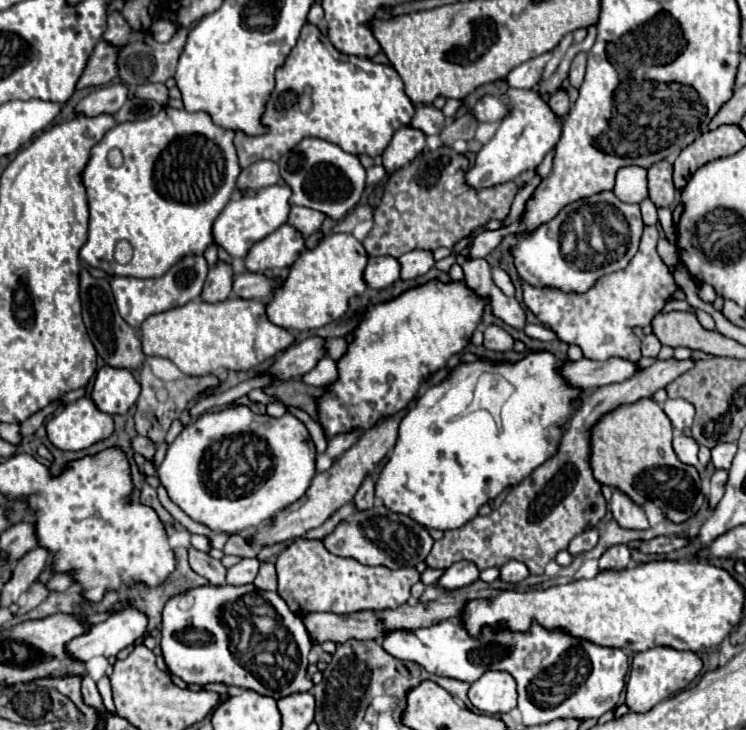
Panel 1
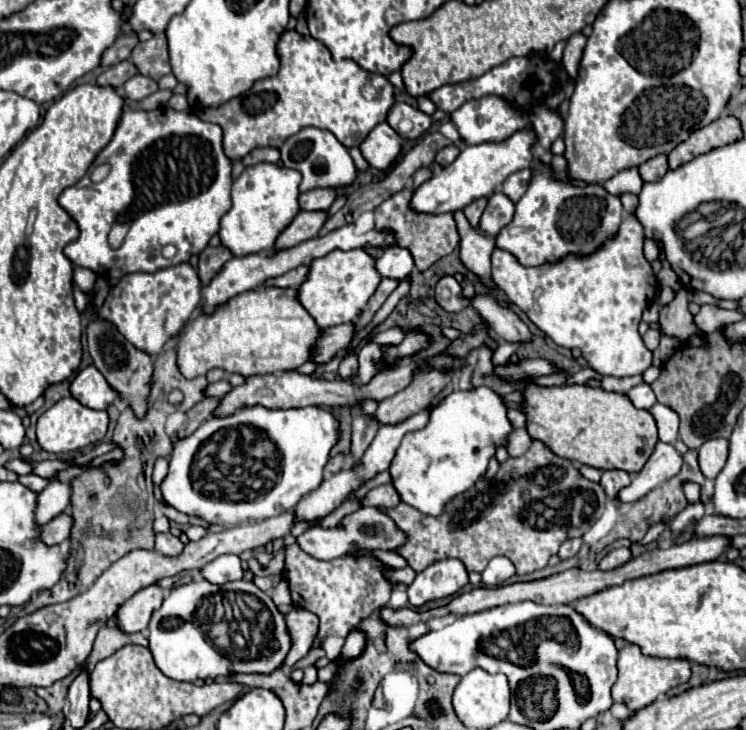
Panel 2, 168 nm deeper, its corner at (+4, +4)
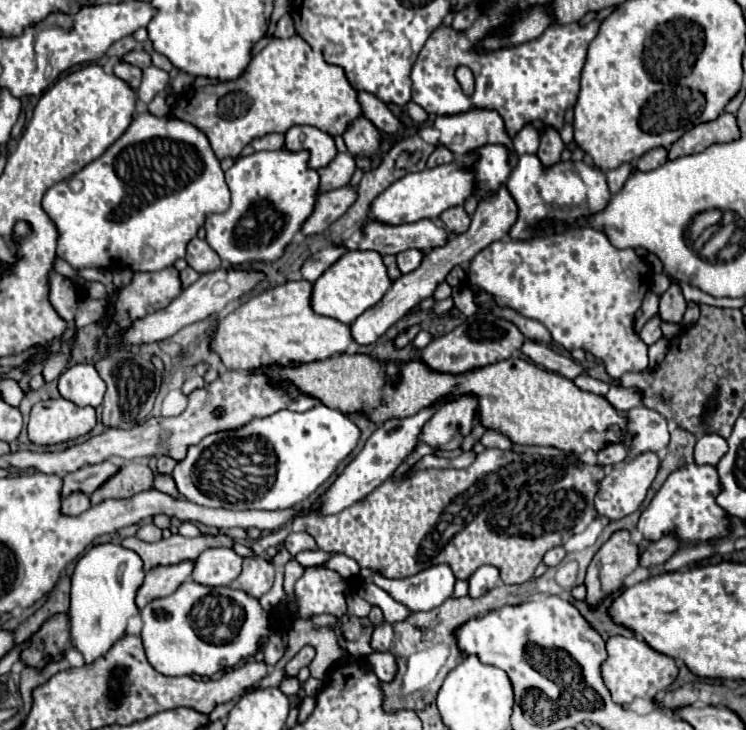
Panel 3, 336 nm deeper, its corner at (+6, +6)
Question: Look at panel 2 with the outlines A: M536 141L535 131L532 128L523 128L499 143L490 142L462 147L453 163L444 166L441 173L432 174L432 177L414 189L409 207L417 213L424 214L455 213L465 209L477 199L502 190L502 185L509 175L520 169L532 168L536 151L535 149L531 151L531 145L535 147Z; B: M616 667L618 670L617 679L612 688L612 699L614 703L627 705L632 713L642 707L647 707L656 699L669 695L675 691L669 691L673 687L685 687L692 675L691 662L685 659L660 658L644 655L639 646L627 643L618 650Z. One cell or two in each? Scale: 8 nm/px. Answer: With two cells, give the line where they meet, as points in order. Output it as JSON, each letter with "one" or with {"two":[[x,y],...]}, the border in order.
{"A":"one","B":"one"}

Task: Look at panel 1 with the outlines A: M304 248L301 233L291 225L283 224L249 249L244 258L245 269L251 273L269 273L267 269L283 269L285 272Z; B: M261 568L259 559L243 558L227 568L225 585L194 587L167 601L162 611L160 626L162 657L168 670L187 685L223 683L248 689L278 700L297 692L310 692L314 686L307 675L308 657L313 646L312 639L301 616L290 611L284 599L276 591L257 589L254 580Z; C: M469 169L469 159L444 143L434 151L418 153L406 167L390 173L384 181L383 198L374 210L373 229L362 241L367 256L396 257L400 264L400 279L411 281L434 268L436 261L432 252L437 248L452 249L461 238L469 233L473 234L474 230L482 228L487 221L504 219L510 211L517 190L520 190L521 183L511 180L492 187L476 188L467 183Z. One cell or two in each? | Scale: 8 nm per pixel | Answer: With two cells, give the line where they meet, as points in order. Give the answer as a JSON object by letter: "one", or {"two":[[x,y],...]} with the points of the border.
{"A":"one","B":{"two":[[226,584],[240,585],[253,584]]},"C":{"two":[[431,252],[422,248],[414,248],[396,258]]}}

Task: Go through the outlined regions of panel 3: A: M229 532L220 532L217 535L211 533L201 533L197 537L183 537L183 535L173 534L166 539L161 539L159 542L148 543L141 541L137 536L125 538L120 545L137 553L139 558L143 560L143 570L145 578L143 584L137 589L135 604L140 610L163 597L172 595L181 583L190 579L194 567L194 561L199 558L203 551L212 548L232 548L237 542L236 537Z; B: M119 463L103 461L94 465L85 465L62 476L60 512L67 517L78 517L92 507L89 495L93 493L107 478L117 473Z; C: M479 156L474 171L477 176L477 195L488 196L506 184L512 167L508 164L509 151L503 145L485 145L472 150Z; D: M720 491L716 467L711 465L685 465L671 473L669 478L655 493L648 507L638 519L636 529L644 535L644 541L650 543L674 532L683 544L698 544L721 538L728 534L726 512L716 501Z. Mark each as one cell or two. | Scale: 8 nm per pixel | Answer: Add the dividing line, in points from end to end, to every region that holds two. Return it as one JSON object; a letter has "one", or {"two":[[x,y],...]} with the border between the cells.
{"A":{"two":[[193,562],[191,560],[182,560],[176,564],[160,565],[146,573]]},"B":{"two":[[88,496],[84,492],[78,491],[71,492],[62,499]]},"C":"one","D":"one"}

